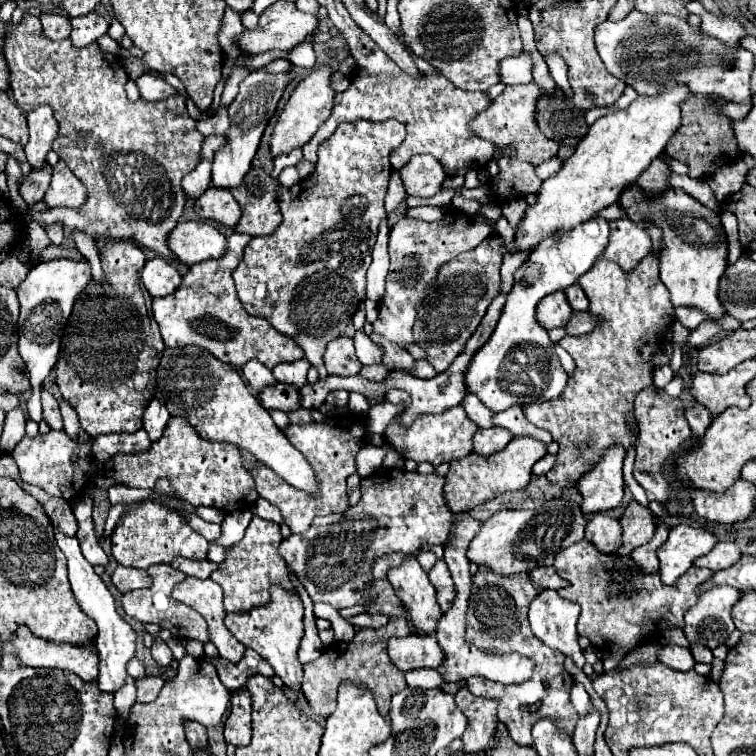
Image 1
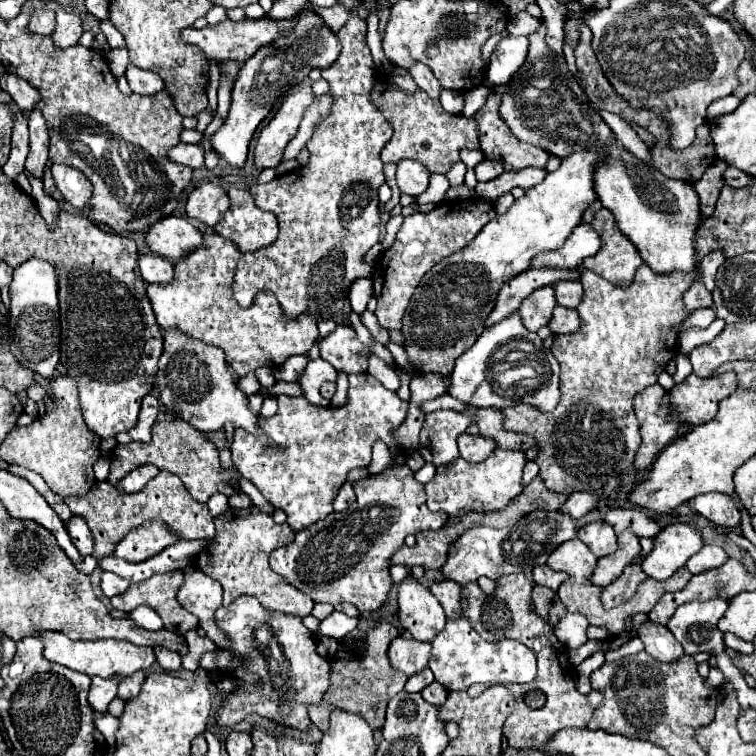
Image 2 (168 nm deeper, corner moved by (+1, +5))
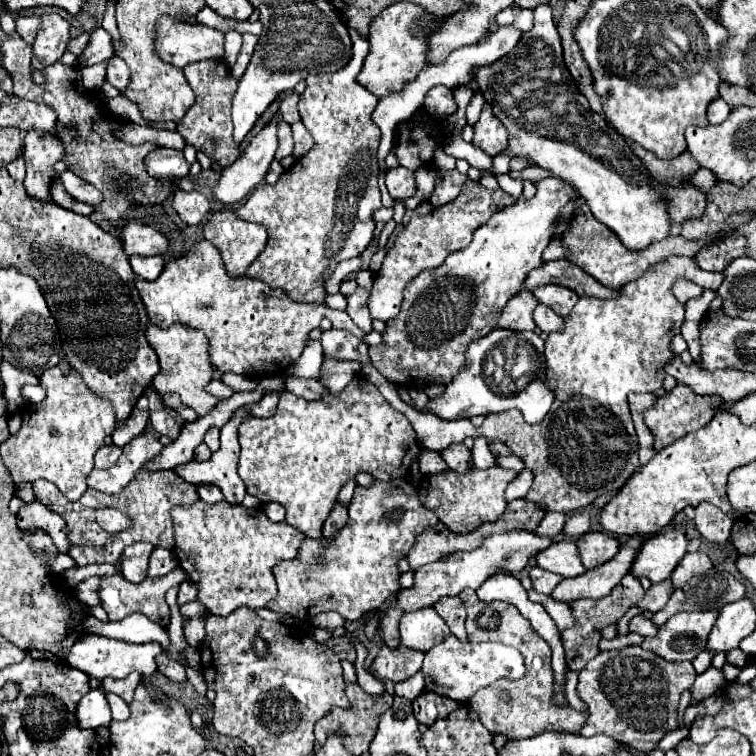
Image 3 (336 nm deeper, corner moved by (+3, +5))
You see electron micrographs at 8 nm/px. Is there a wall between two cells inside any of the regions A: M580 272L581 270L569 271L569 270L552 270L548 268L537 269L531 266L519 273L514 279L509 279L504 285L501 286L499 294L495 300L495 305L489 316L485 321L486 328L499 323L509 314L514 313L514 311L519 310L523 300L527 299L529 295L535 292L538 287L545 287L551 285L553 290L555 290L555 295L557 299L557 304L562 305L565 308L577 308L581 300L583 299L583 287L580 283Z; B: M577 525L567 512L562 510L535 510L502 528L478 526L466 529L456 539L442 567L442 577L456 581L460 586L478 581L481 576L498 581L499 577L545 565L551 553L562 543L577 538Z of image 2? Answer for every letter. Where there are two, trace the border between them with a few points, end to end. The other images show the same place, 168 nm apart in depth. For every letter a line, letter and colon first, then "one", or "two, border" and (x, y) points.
A: two, border (579, 280), (561, 279), (551, 285)
B: one

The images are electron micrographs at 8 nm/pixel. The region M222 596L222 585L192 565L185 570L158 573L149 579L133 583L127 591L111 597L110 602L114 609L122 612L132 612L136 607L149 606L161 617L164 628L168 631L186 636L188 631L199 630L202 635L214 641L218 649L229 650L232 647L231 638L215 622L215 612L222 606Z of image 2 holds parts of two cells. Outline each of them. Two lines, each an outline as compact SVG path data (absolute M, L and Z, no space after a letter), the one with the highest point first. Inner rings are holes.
M195 566L182 570L184 582L176 592L177 602L199 619L199 631L209 637L218 649L232 647L231 638L215 622L215 612L222 606L222 585Z
M182 570L158 573L149 577L149 579L131 584L127 591L111 597L110 602L114 609L118 609L118 611L122 612L132 612L136 607L149 606L161 617L165 629L173 631L173 633L177 633L178 635L186 636L188 631L199 630L199 619L195 618L195 615L189 613L189 611L185 610L185 608L177 602L176 592L183 582L184 574Z

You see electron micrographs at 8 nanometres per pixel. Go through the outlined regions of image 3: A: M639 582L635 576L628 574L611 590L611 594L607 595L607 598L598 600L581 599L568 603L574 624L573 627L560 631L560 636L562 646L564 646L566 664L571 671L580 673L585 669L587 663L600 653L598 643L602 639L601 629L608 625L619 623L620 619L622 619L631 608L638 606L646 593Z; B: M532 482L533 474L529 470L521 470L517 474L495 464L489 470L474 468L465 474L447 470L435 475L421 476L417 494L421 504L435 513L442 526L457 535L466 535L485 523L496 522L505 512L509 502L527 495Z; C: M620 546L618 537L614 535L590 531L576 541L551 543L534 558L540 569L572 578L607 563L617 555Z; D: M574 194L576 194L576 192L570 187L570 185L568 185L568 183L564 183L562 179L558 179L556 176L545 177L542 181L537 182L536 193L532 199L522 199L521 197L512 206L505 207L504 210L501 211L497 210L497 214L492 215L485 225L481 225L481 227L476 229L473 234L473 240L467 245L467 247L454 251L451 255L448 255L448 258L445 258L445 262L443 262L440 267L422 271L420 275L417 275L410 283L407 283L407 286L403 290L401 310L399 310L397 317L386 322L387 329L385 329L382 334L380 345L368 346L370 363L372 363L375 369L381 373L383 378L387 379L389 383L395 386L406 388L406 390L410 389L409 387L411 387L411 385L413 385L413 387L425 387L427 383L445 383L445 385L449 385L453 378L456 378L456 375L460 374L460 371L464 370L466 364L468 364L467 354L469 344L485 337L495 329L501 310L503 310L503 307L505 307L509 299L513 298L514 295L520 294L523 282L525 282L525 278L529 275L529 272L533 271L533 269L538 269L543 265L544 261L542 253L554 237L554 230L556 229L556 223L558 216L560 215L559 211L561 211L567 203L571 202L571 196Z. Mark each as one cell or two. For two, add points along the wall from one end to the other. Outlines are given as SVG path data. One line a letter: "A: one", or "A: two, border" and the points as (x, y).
A: one
B: two, border (517, 474), (504, 489), (504, 499), (508, 503)
C: two, border (575, 541), (580, 562), (586, 569)
D: one

